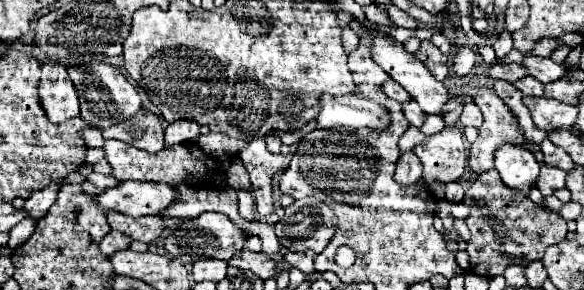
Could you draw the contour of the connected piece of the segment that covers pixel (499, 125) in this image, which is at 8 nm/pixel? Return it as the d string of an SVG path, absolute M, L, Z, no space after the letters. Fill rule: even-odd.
M479 90L473 100L483 112L483 124L479 128L479 138L471 144L468 167L479 175L494 168L494 152L501 142L523 144L525 136L513 112L493 90Z

